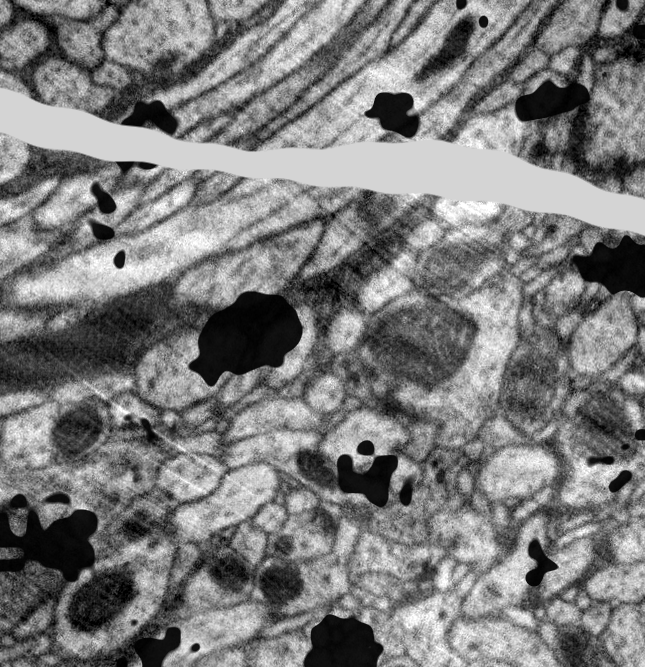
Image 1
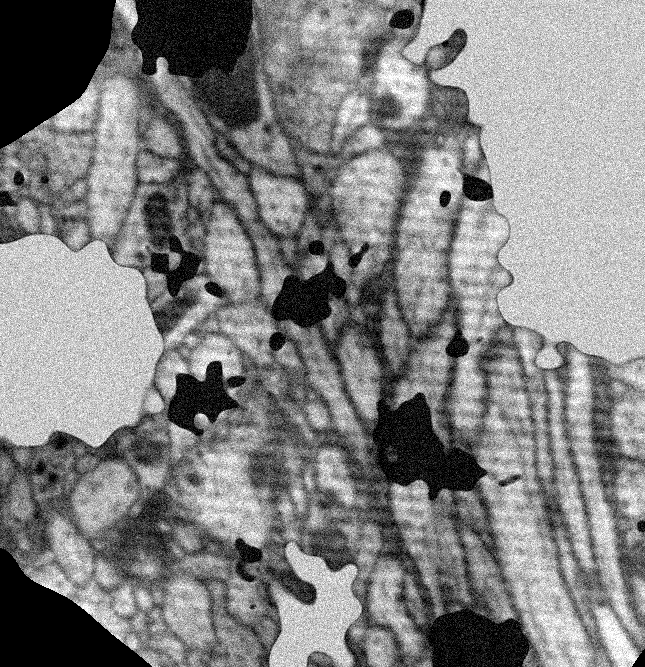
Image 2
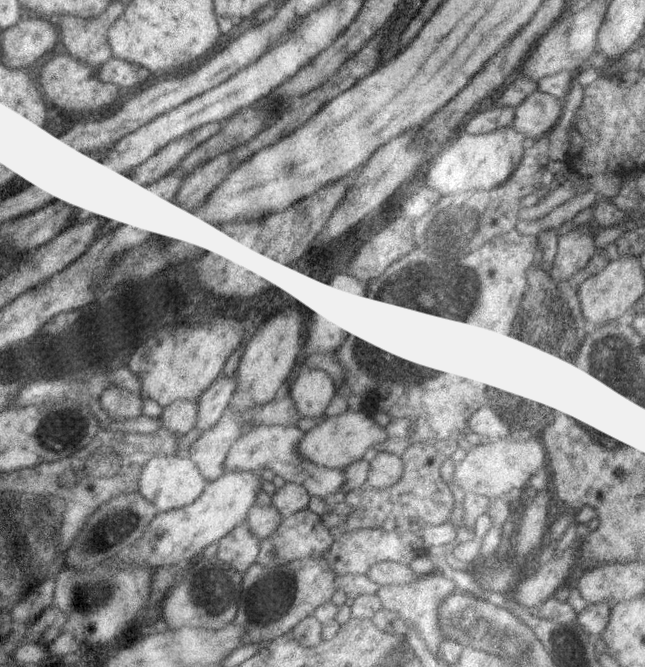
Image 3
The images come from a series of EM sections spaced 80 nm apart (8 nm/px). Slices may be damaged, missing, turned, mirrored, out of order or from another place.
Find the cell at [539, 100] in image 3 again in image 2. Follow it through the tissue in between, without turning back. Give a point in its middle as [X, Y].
[379, 653]

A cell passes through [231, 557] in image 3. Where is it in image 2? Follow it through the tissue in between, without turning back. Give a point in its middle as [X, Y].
[149, 169]

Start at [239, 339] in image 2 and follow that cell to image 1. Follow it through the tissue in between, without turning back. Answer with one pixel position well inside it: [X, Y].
[272, 413]

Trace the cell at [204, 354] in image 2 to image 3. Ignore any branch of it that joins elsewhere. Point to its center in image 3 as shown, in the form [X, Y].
[339, 441]

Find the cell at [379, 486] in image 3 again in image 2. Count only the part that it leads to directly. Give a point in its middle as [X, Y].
[170, 376]

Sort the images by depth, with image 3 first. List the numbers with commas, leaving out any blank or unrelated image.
3, 1, 2

